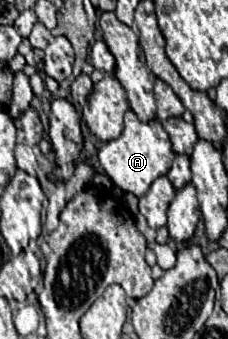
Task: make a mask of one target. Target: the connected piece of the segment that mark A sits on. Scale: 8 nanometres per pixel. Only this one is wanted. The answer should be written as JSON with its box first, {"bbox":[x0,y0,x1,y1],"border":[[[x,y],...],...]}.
{"bbox":[98,111,174,197],"border":[[[128,111],[124,117],[124,125],[126,127],[118,139],[112,139],[100,147],[98,159],[104,173],[114,181],[114,185],[118,185],[126,193],[142,197],[150,189],[154,179],[170,171],[170,165],[174,161],[174,151],[170,139],[166,137],[166,131],[158,121],[140,123],[138,117],[132,111]]]}

